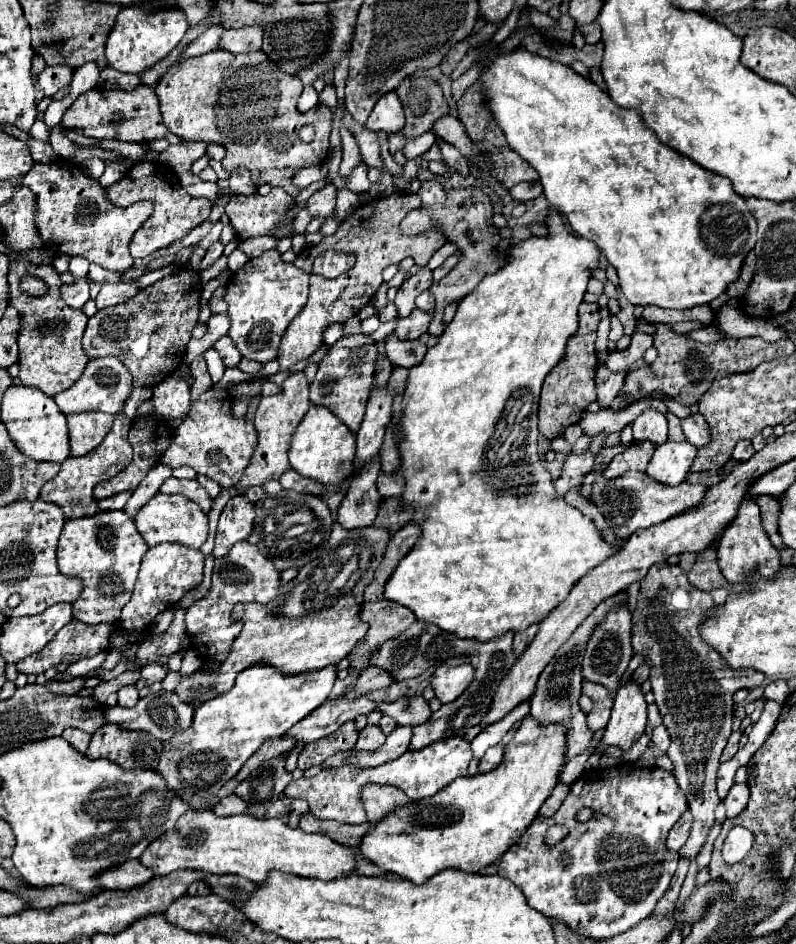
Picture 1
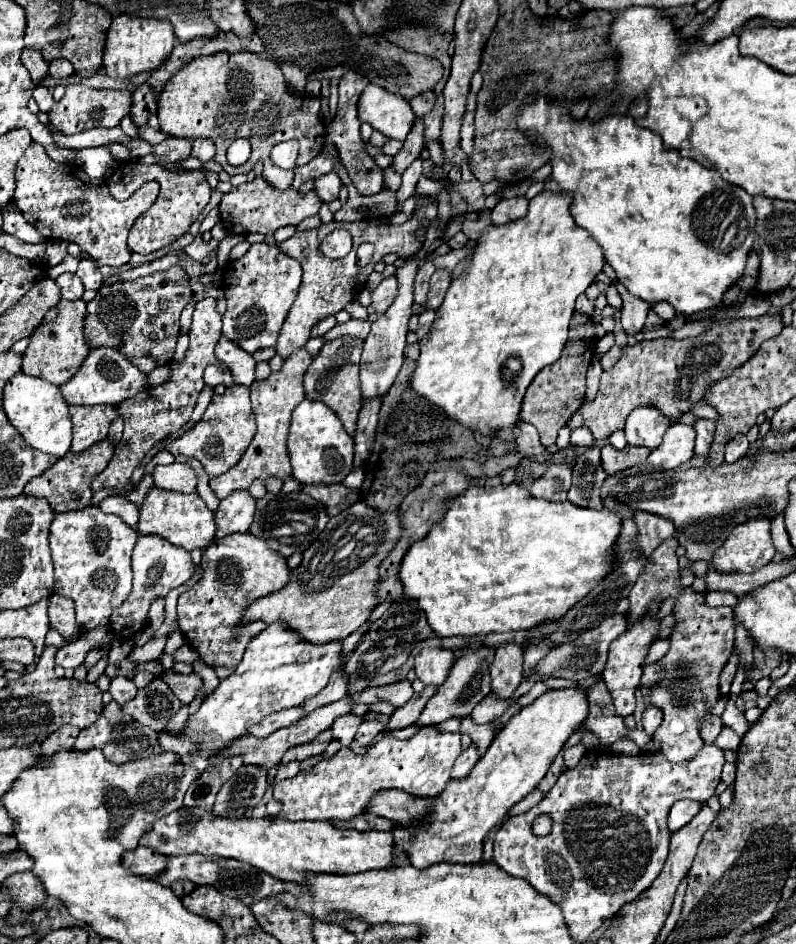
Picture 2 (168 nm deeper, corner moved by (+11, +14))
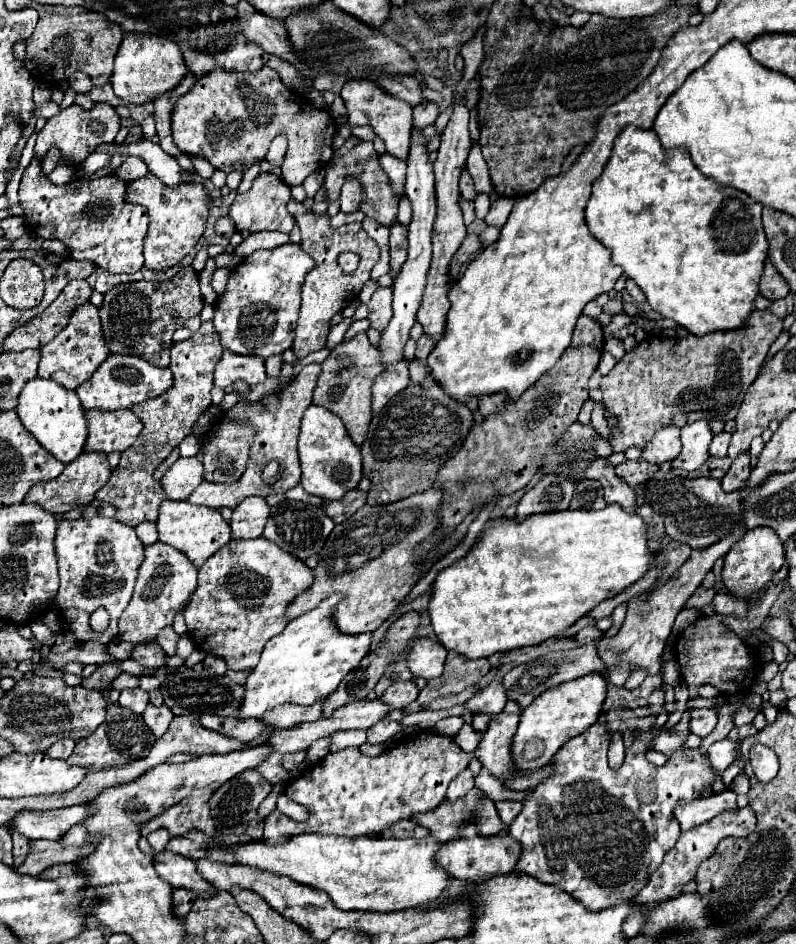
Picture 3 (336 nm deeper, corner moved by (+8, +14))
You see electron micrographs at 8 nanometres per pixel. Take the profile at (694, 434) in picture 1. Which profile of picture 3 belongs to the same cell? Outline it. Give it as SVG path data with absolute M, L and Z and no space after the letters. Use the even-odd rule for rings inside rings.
M727 431L715 433L715 435L713 435L713 439L711 439L711 445L709 445L709 455L725 457L725 455L727 455L729 441L731 441L731 433L727 433Z

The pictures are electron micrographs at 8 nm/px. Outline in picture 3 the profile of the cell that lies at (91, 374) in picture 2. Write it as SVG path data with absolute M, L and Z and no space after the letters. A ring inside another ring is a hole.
M109 355L103 365L95 371L91 381L85 381L75 389L75 393L81 399L81 405L85 409L105 409L105 411L115 411L115 409L127 409L133 403L141 403L149 397L161 395L165 389L169 389L173 383L173 375L169 369L153 367L141 357L127 357L127 355Z

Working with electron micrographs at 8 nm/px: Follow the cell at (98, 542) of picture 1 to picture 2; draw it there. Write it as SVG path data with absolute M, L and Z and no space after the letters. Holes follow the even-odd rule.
M98 507L58 513L50 527L50 549L56 569L54 593L70 597L76 605L76 623L82 631L106 627L110 615L132 589L130 557L138 533L120 517L106 515Z

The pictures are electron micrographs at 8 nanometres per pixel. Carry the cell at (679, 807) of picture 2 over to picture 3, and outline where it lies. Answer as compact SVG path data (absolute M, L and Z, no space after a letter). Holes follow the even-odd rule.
M725 789L719 795L713 793L709 797L699 797L695 801L689 801L687 805L675 807L675 817L681 825L681 829L687 831L687 829L693 829L695 825L701 825L701 823L713 819L715 815L719 815L725 809L737 809L735 799L737 799L737 795L729 789Z

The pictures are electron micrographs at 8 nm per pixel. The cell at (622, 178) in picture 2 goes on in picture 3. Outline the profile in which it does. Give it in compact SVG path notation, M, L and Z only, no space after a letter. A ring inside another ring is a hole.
M627 125L617 135L617 145L613 145L613 153L611 153L607 165L603 167L603 173L593 183L593 193L591 193L591 199L585 209L585 221L587 221L591 235L597 237L599 243L603 243L605 247L611 249L611 257L613 257L615 265L623 267L623 273L629 279L637 281L637 285L647 295L647 301L653 311L661 313L665 319L675 321L677 325L685 327L693 335L705 335L711 331L727 331L727 329L741 327L753 309L753 299L759 293L757 283L763 273L763 263L767 257L767 239L765 239L765 231L761 225L761 207L763 205L757 201L751 201L751 197L747 197L747 193L743 193L743 191L739 193L739 189L731 189L727 185L721 187L719 183L711 181L709 177L703 177L703 173L699 173L699 169L693 165L693 161L685 149L671 149L665 153L661 149L659 135L653 129L639 129L635 125Z

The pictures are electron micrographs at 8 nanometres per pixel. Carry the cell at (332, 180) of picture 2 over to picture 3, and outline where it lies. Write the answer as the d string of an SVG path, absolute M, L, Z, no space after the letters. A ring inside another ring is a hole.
M355 179L345 181L345 185L341 187L339 203L341 203L341 211L343 213L357 211L359 209L359 203L361 203L361 183L355 181Z

